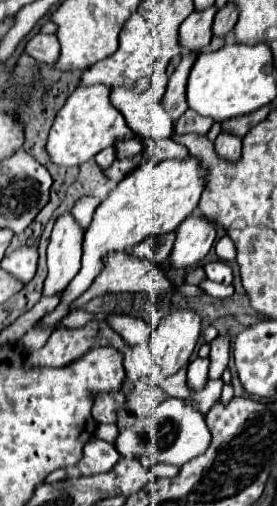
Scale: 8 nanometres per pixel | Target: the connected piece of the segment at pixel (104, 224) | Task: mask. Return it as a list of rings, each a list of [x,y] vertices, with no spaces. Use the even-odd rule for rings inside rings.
[[[188,157],[186,161],[168,159],[158,165],[140,163],[134,171],[130,171],[130,175],[126,175],[98,205],[94,219],[84,233],[84,255],[80,273],[70,281],[60,305],[35,326],[47,327],[58,323],[68,313],[68,305],[94,283],[94,277],[98,277],[98,273],[102,271],[102,261],[106,259],[106,255],[118,251],[132,251],[146,237],[158,237],[176,231],[176,227],[188,215],[192,215],[194,207],[198,205],[198,199],[204,189],[202,177],[204,171],[200,169],[194,157]]]

